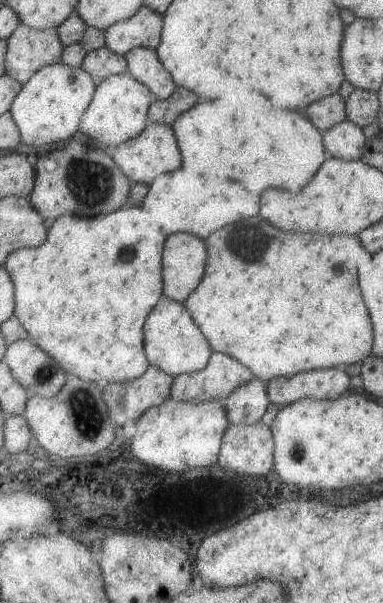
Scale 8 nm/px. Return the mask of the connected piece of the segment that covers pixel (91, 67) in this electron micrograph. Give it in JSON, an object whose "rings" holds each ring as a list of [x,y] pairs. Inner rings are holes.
{"rings":[[[103,47],[88,52],[82,67],[92,74],[92,78],[100,81],[105,77],[127,73],[127,60]]]}

